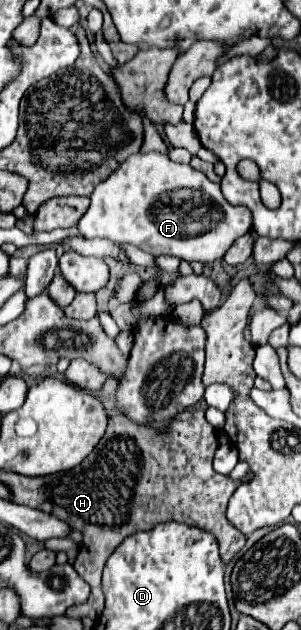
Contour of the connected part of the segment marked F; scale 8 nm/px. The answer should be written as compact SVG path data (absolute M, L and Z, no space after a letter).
M139 152L139 154L129 156L107 180L103 180L101 184L95 186L95 190L93 190L93 194L91 194L91 206L89 206L89 210L85 212L85 216L79 220L77 226L79 226L79 230L81 230L81 234L83 234L85 238L107 238L107 240L111 240L111 242L129 242L129 244L135 244L137 248L141 248L141 250L145 250L145 252L149 252L149 254L153 254L153 256L167 254L167 256L183 258L183 260L187 260L187 262L195 262L195 260L197 260L197 262L207 264L207 262L221 260L223 254L227 252L227 248L229 248L239 236L243 236L245 232L251 230L251 214L249 214L249 210L247 210L245 206L231 206L231 204L223 198L219 184L211 182L203 172L191 168L189 164L177 164L177 162L169 160L169 156L159 154L159 152L149 152L149 154L141 154L141 152Z

